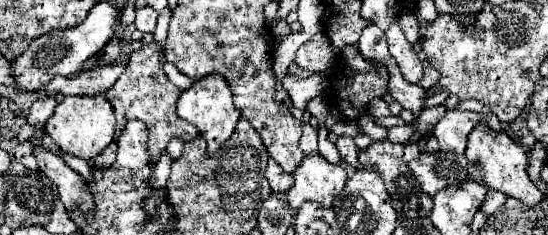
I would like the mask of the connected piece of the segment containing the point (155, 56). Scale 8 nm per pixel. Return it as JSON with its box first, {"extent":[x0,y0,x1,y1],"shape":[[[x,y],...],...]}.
{"extent":[108,40,200,164],"shape":[[[152,40],[150,44],[144,44],[140,50],[134,50],[130,54],[126,72],[108,90],[108,98],[122,124],[126,124],[126,120],[132,120],[132,118],[142,120],[146,124],[148,134],[150,134],[148,136],[148,160],[152,164],[156,164],[160,160],[164,148],[168,146],[168,142],[172,138],[190,142],[200,136],[198,130],[194,130],[194,126],[190,126],[186,120],[176,116],[178,94],[182,94],[182,90],[176,84],[172,84],[168,80],[168,76],[164,74],[164,52],[156,40]]]}

